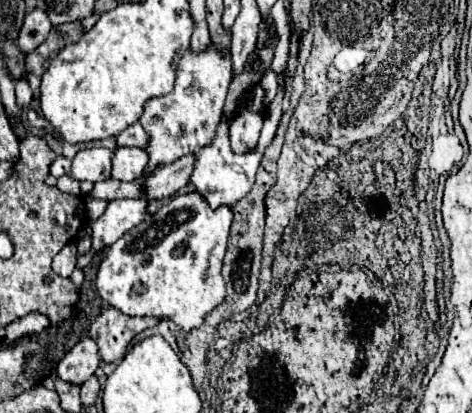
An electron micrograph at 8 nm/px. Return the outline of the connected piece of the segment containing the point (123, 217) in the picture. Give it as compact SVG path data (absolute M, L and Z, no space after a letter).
M148 197L136 199L114 199L108 203L104 215L92 221L92 249L112 245L120 235L144 221L148 213Z

